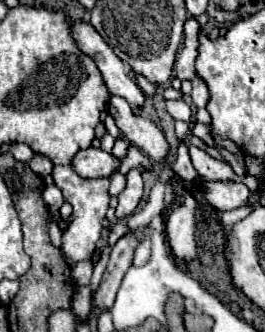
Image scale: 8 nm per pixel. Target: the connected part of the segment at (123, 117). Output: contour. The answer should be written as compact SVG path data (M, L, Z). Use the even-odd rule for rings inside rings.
M110 96L110 114L116 120L116 126L122 130L124 138L138 146L150 160L164 164L170 156L170 146L164 132L148 118L132 114L132 106L120 96Z

